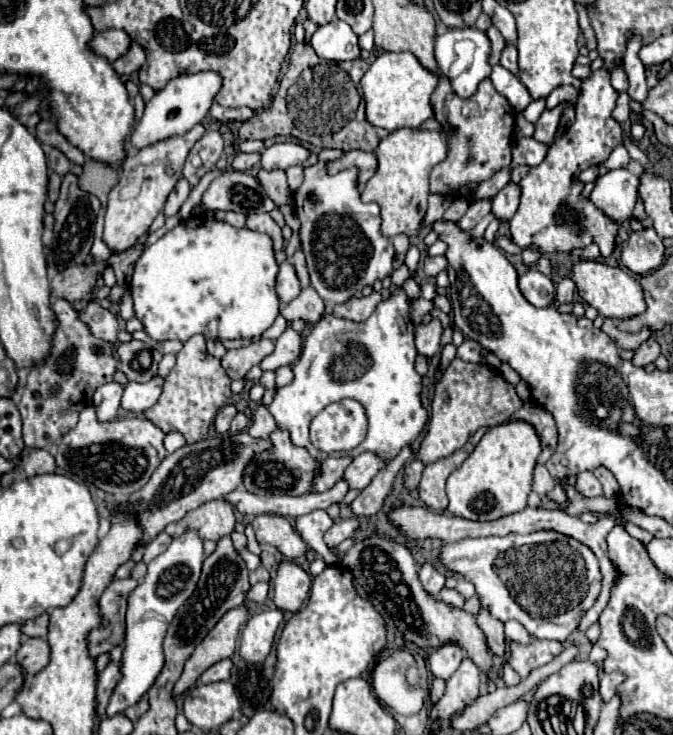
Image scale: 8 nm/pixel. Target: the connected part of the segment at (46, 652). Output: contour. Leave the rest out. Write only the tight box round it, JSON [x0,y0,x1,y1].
[16,638,50,676]

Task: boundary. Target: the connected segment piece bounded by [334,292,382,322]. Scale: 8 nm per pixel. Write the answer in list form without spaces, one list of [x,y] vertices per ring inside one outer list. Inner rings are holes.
[[[372,292],[372,294],[362,296],[362,298],[350,298],[344,304],[334,306],[334,316],[350,318],[350,320],[356,320],[356,322],[366,320],[372,314],[372,308],[376,308],[376,304],[380,300],[382,300],[380,292]]]

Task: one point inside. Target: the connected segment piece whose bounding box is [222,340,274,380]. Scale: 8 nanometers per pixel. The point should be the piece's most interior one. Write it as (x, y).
(237, 363)

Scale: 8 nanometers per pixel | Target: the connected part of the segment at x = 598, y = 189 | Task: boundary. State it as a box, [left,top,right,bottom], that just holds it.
[590,168,640,224]

